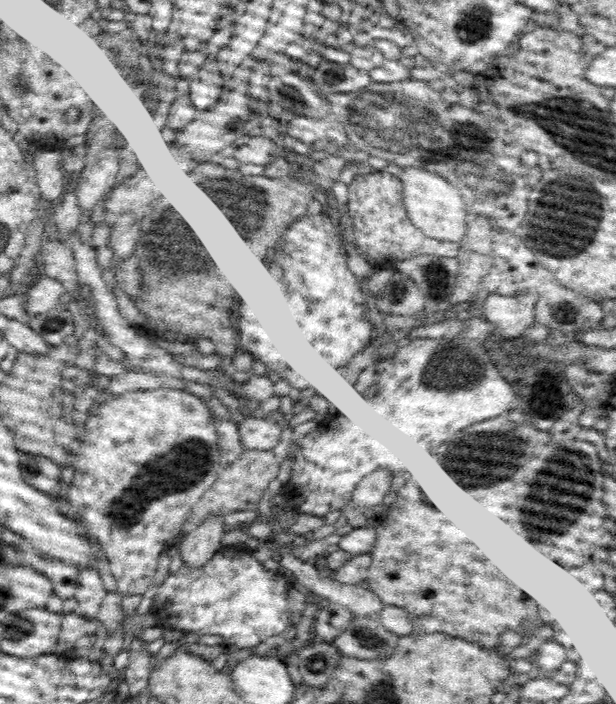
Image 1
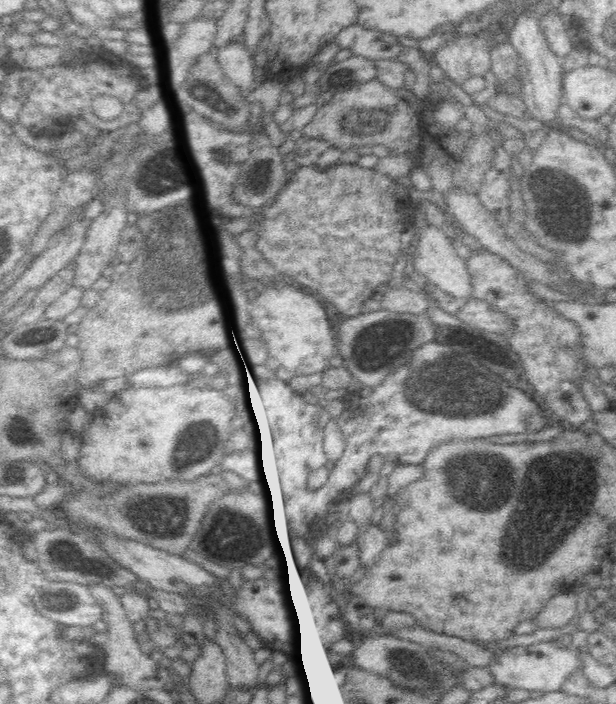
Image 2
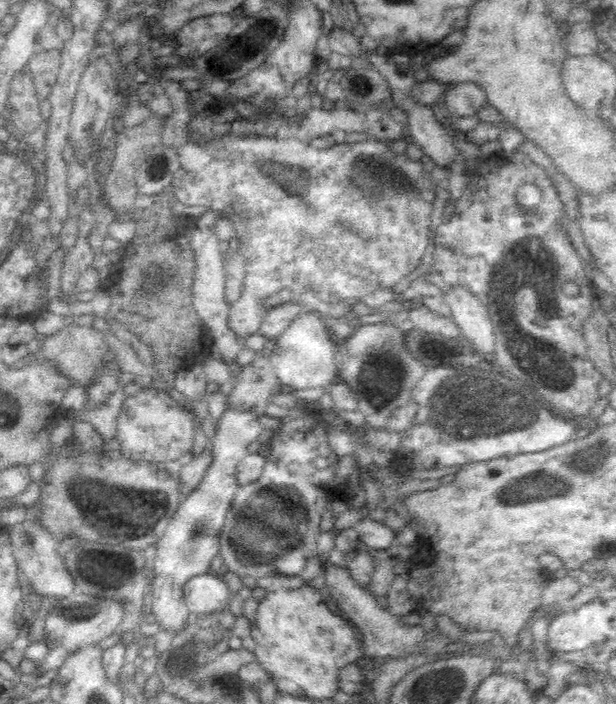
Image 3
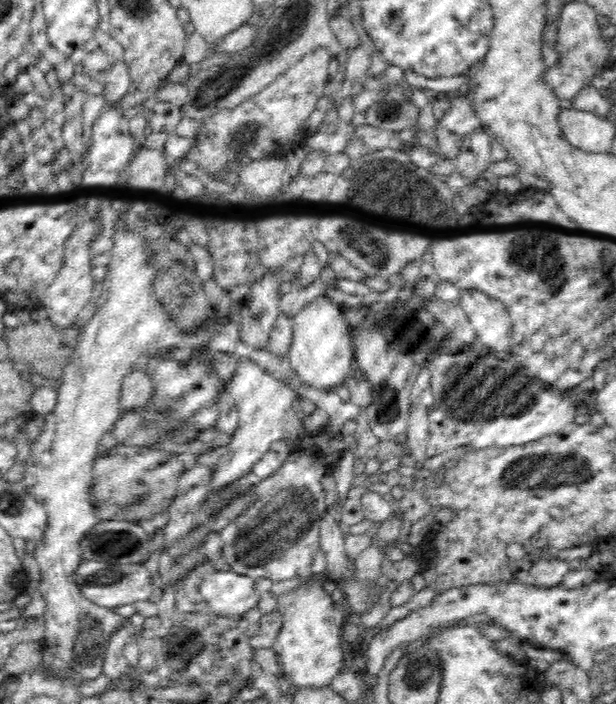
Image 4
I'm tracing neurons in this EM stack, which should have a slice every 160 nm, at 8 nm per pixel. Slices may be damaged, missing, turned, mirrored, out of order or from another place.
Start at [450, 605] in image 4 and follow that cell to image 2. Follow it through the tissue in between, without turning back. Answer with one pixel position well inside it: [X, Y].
[539, 667]

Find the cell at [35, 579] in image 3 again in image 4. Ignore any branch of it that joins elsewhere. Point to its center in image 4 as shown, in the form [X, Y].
[19, 514]

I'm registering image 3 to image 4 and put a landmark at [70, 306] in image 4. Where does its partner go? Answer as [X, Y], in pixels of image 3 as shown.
[70, 329]

